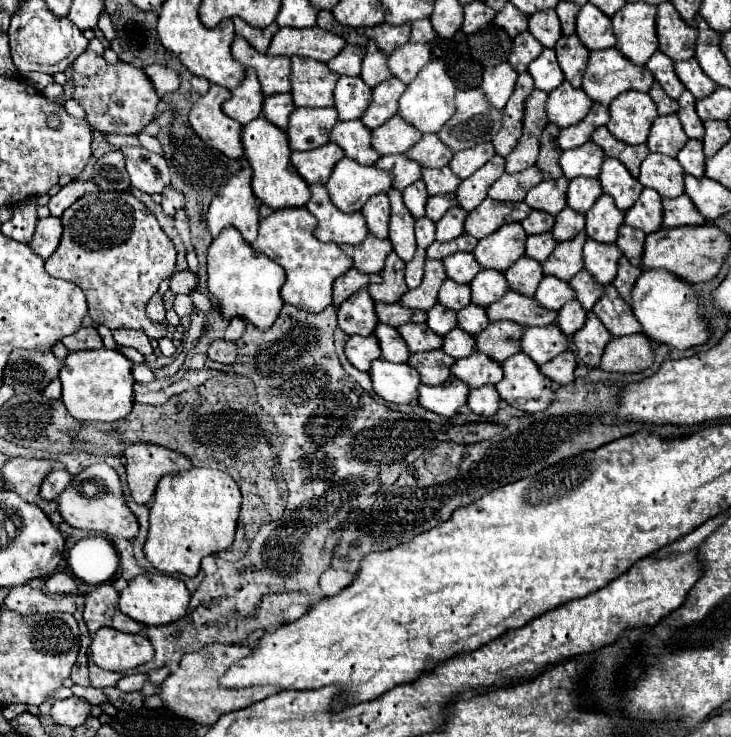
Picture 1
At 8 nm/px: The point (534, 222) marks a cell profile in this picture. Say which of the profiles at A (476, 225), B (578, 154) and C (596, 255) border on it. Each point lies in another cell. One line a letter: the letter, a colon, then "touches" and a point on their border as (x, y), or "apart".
A: touches (525, 216)
B: apart
C: apart

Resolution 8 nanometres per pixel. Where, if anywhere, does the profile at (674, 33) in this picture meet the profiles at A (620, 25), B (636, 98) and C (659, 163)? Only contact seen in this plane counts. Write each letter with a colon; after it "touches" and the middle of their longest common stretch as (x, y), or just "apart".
A: touches (655, 28)
B: apart
C: apart

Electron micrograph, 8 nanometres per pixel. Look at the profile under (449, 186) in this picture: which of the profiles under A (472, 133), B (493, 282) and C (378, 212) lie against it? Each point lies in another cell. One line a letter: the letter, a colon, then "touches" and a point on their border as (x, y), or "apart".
A: apart
B: apart
C: apart

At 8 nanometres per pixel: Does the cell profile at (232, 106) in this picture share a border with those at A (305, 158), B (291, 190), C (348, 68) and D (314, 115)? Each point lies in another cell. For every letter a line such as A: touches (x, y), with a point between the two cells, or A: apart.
A: apart
B: touches (251, 120)
C: apart
D: apart

